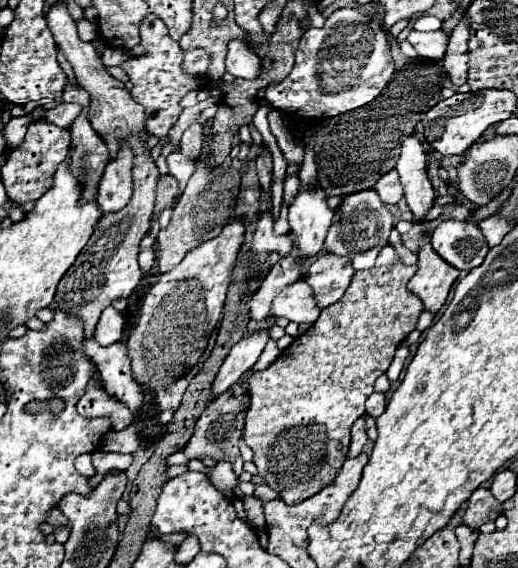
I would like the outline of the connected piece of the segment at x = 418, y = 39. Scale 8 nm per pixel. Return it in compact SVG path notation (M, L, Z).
M442 29L430 31L430 33L412 31L408 35L408 41L414 45L414 49L418 51L418 55L422 55L426 59L442 59L442 55L446 55L448 39L450 37Z

